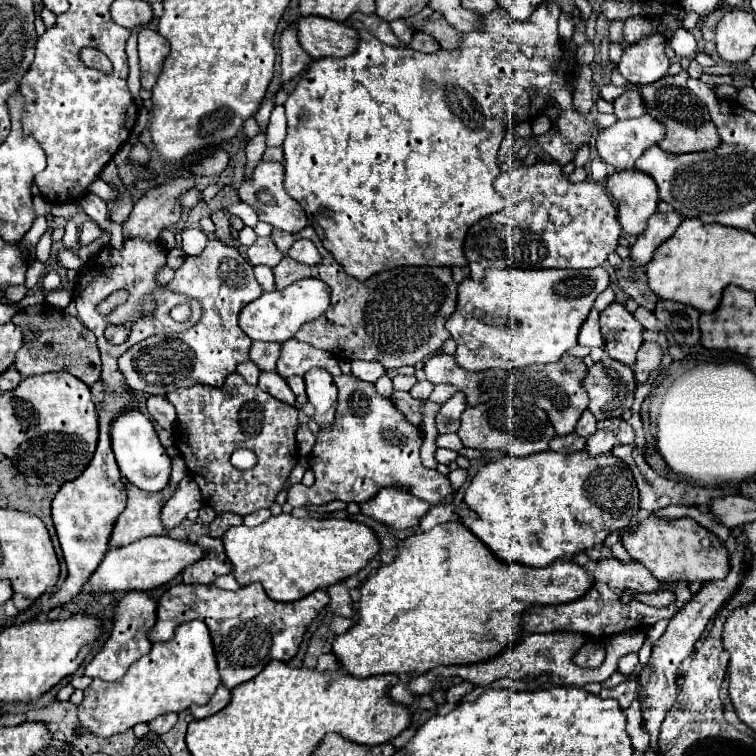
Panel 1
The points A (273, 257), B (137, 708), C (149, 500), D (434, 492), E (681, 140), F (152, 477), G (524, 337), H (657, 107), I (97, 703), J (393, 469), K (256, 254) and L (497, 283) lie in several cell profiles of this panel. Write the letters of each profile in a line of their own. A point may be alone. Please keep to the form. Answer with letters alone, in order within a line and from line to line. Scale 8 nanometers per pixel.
A K
B I
C
D J
E H
F
G L

